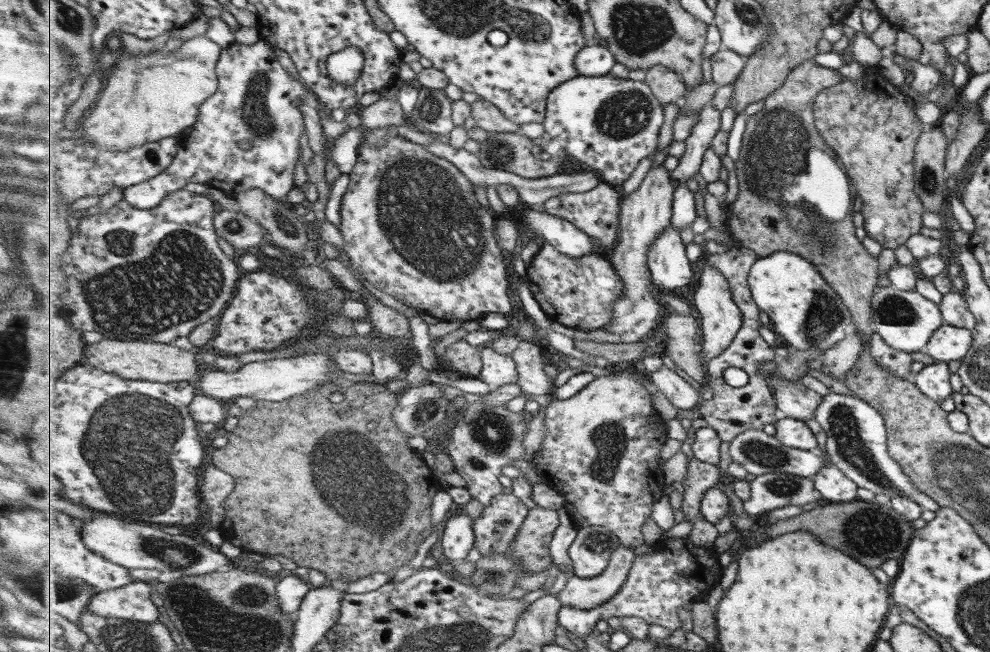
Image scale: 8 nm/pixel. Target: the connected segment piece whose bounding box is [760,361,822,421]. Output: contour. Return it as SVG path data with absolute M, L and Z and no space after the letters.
M767 361L760 368L768 380L778 408L789 418L802 421L813 419L813 411L821 402L822 396L809 390L801 380L790 381L785 377L778 377L776 370L778 364L773 361Z

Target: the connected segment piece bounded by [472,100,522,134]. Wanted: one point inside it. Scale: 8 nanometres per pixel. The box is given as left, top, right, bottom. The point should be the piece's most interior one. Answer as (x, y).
(487, 116)

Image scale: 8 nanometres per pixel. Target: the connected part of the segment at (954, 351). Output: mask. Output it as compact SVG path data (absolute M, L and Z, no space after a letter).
M943 323L928 336L922 352L926 352L935 362L947 363L949 360L962 359L970 344L970 330Z

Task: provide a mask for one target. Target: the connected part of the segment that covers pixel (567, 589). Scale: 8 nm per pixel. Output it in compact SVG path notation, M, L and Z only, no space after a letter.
M621 544L614 550L613 555L611 555L610 566L606 568L603 574L593 578L581 578L575 574L573 578L568 580L563 590L557 593L557 598L561 600L564 606L583 610L599 606L601 603L611 600L621 590L623 584L628 580L635 559L635 547Z

